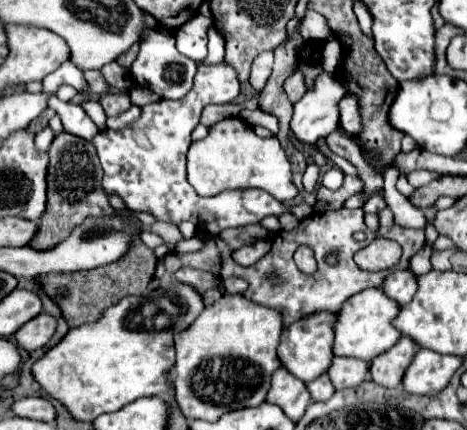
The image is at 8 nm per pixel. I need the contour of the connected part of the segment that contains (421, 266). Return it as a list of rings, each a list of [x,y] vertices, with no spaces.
[[[431,246],[421,248],[421,252],[417,252],[417,256],[413,256],[413,260],[409,262],[409,270],[411,270],[415,276],[421,276],[421,274],[429,272],[429,270],[431,270],[429,256],[431,256]]]

